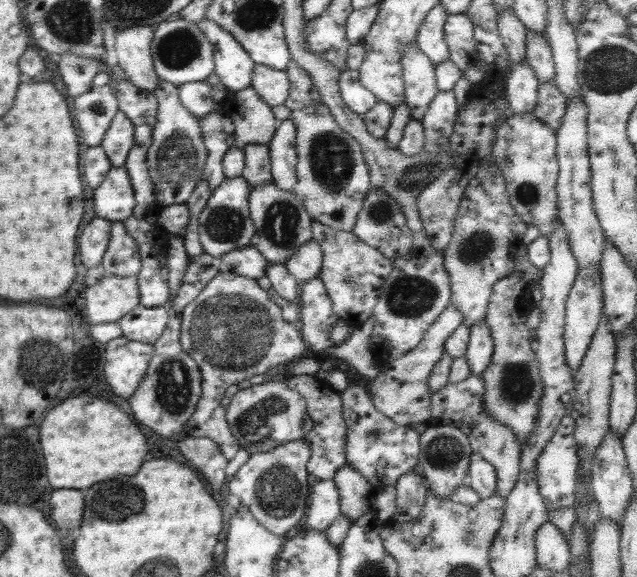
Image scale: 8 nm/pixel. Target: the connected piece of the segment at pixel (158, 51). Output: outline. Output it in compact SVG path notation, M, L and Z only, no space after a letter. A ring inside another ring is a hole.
M186 19L161 21L153 34L150 51L159 79L179 86L192 81L204 82L215 73L213 45L196 24Z

